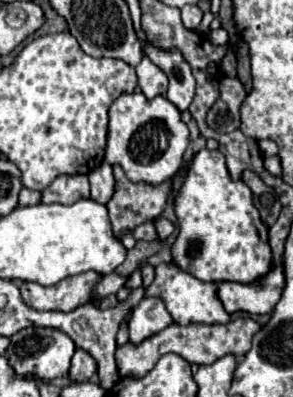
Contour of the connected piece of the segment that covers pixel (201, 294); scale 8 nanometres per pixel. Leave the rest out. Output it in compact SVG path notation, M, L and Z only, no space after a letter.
M162 263L156 267L156 277L152 285L146 289L144 297L158 297L164 301L168 313L172 315L174 323L188 325L188 323L228 323L230 315L224 311L222 303L216 295L216 283L200 283L198 279L192 279L186 271L180 271L174 263Z

